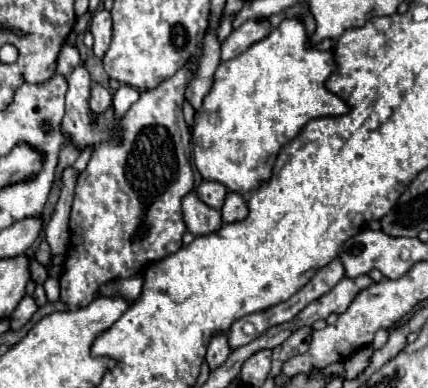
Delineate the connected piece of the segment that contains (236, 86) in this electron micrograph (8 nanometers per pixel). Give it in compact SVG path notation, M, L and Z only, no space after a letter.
M284 20L278 28L274 28L264 40L252 44L240 56L222 62L218 72L214 74L214 88L210 96L206 96L206 104L202 104L204 116L194 122L192 130L192 148L194 148L194 164L204 180L214 180L226 184L230 192L244 194L258 188L258 180L270 172L270 160L274 160L274 152L298 136L298 132L306 126L306 122L320 116L342 116L346 114L346 104L338 100L332 92L326 92L326 76L334 72L334 56L332 52L322 52L306 46L306 28L298 20Z

